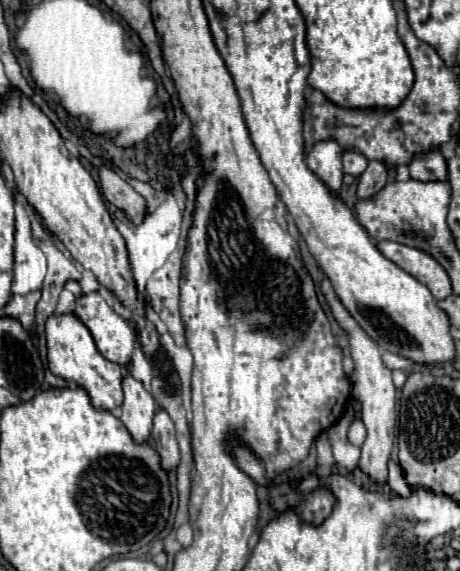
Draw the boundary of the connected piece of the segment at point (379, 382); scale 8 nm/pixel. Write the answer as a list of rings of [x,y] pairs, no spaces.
[[[325,279],[323,281],[323,293],[327,297],[327,303],[331,305],[331,311],[337,319],[337,323],[349,333],[349,349],[351,357],[355,361],[355,371],[351,375],[351,385],[353,385],[353,397],[357,397],[363,405],[361,409],[361,419],[367,425],[367,439],[361,447],[361,459],[359,459],[359,469],[375,483],[375,485],[385,485],[387,483],[387,473],[389,473],[389,459],[391,459],[391,449],[393,449],[393,431],[395,431],[395,401],[397,401],[397,389],[393,385],[391,371],[383,365],[381,361],[381,351],[377,343],[357,325],[355,319],[347,313],[347,309],[339,303],[339,299],[333,293],[331,283]]]

